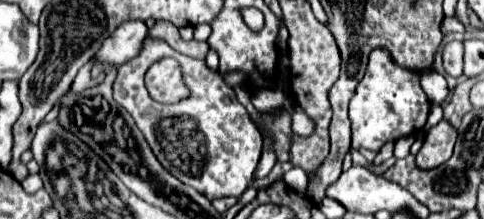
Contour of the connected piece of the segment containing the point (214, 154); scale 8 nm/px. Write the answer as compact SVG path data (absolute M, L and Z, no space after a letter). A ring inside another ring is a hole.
M147 37L143 51L119 67L113 97L131 113L159 163L181 183L201 191L211 201L225 195L243 195L245 187L251 185L253 171L261 157L263 137L247 109L237 101L235 91L223 81L219 71L209 69L205 61L181 55L165 41ZM165 57L173 57L181 63L183 79L189 83L189 97L169 105L151 99L143 81L147 69L157 59Z

